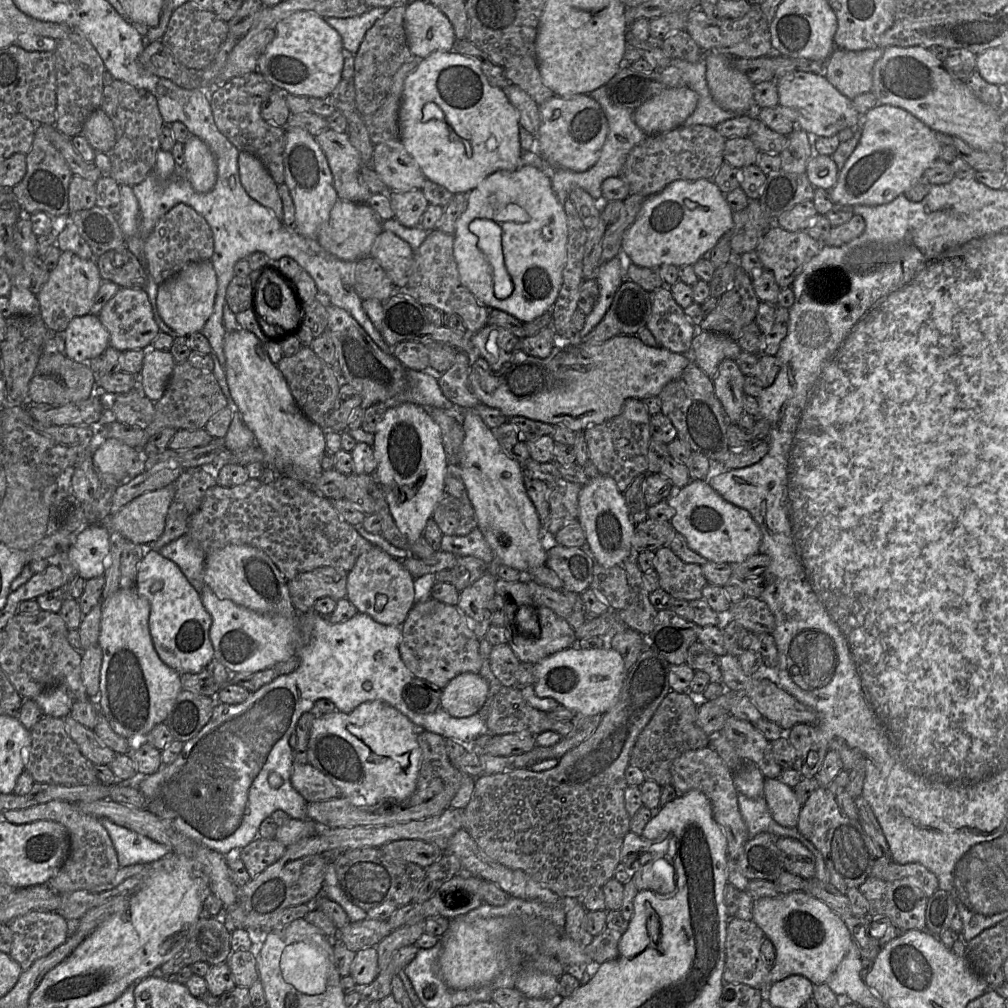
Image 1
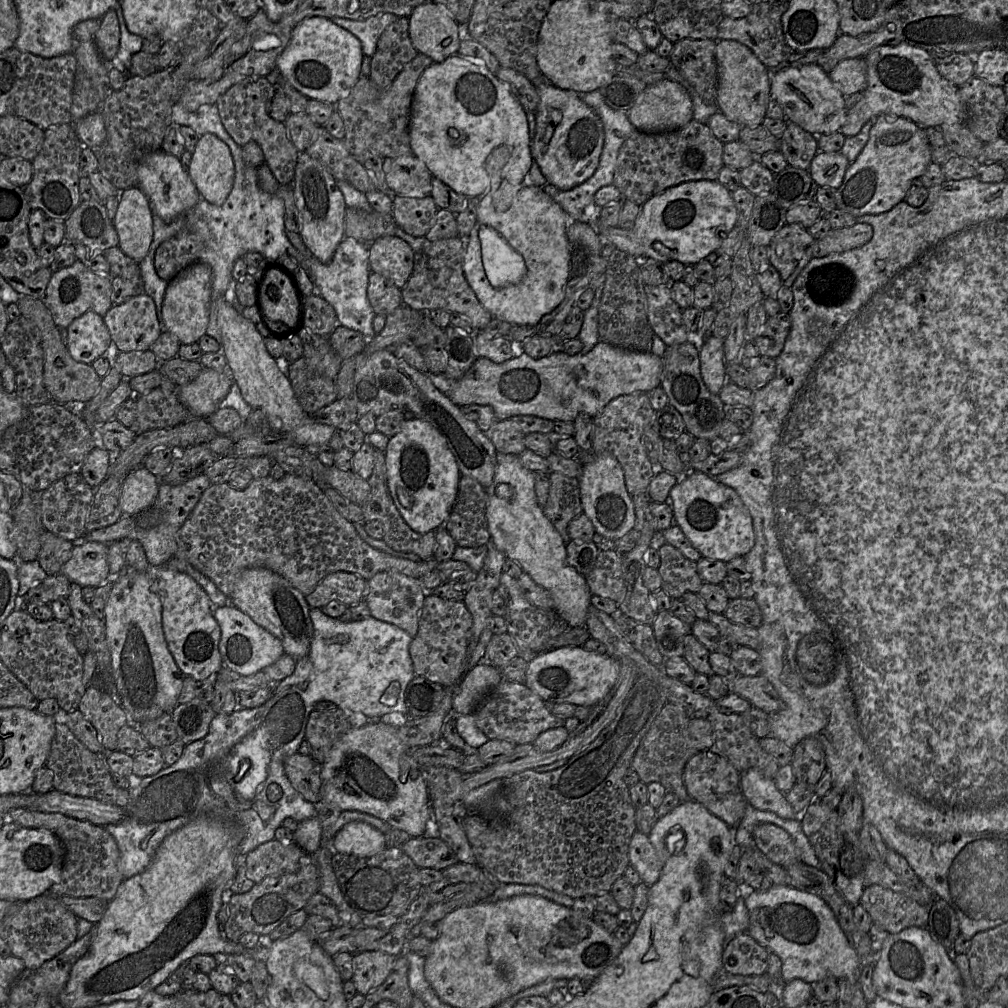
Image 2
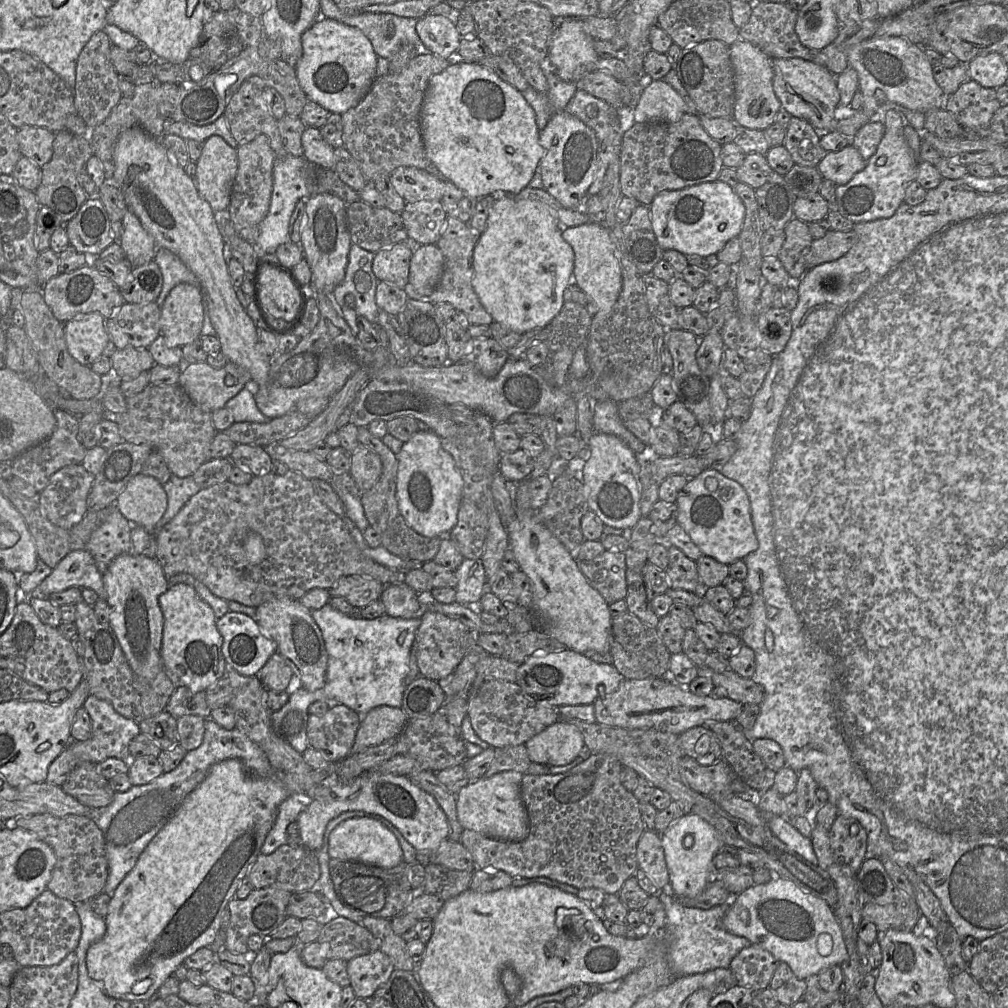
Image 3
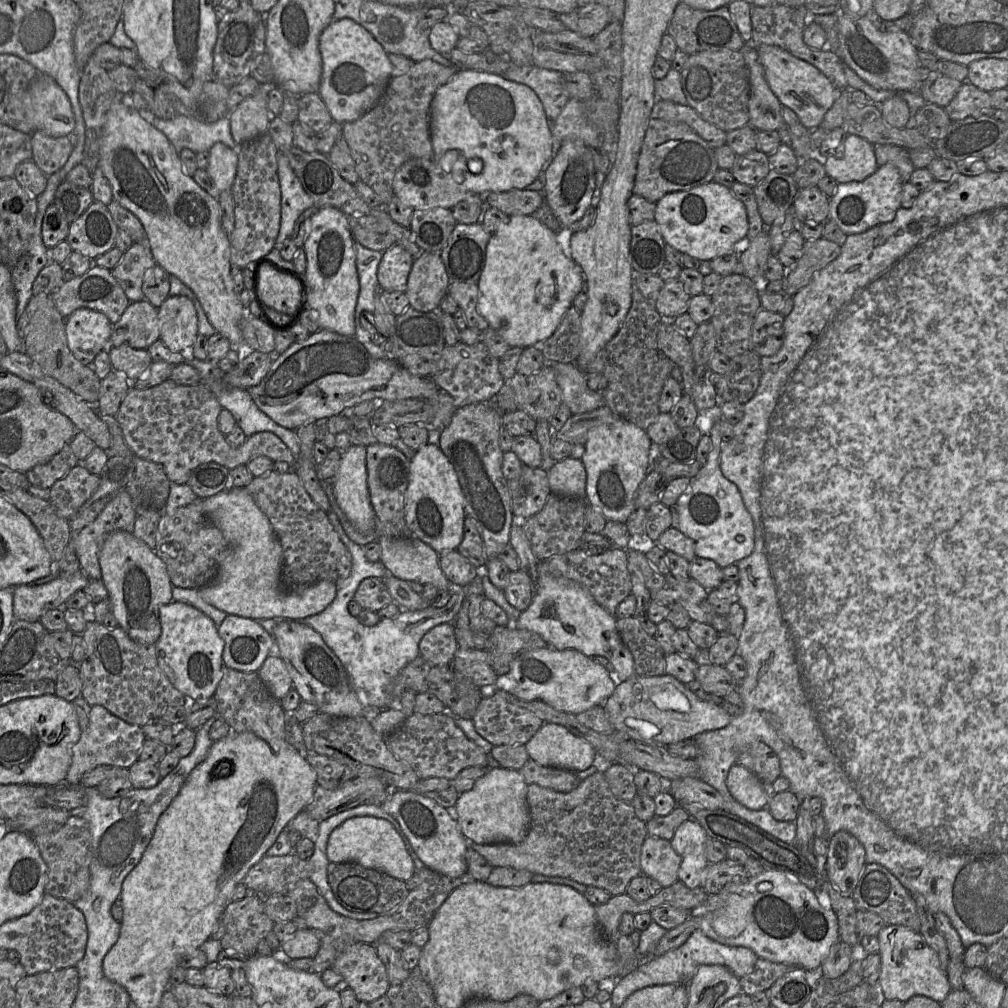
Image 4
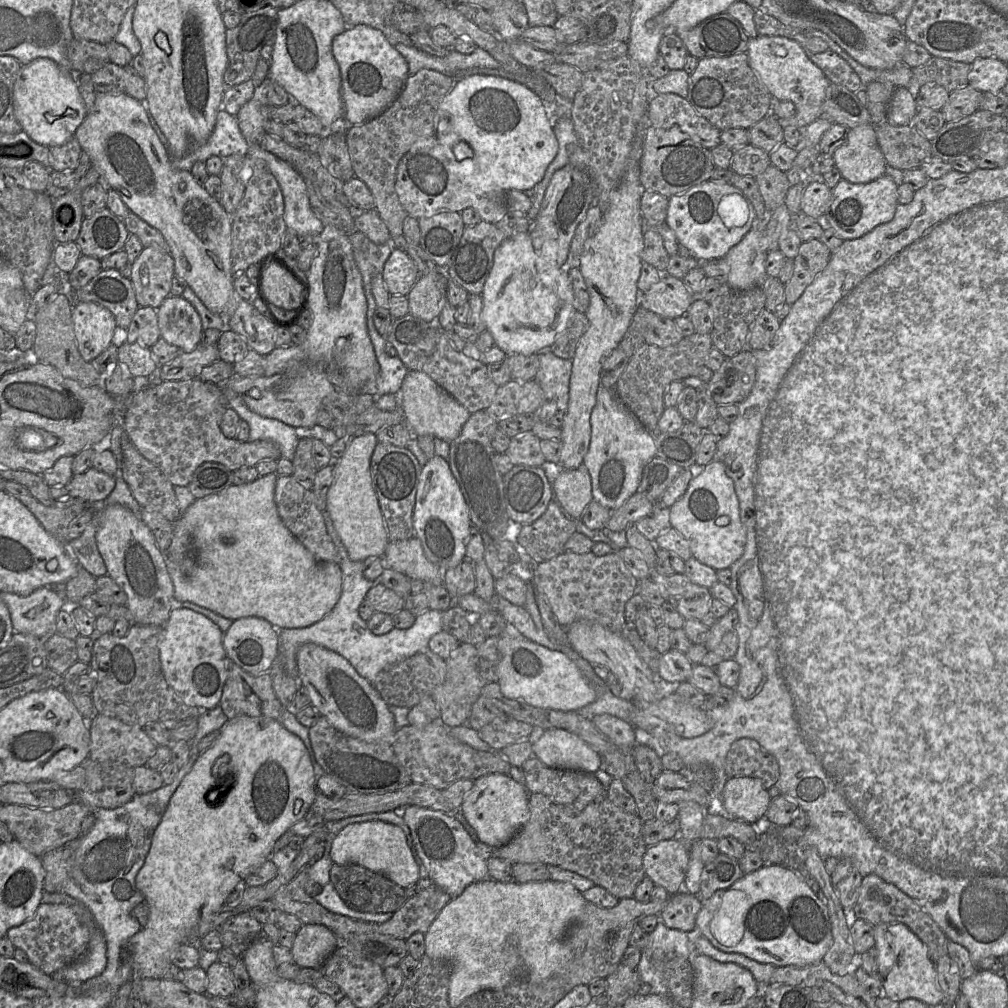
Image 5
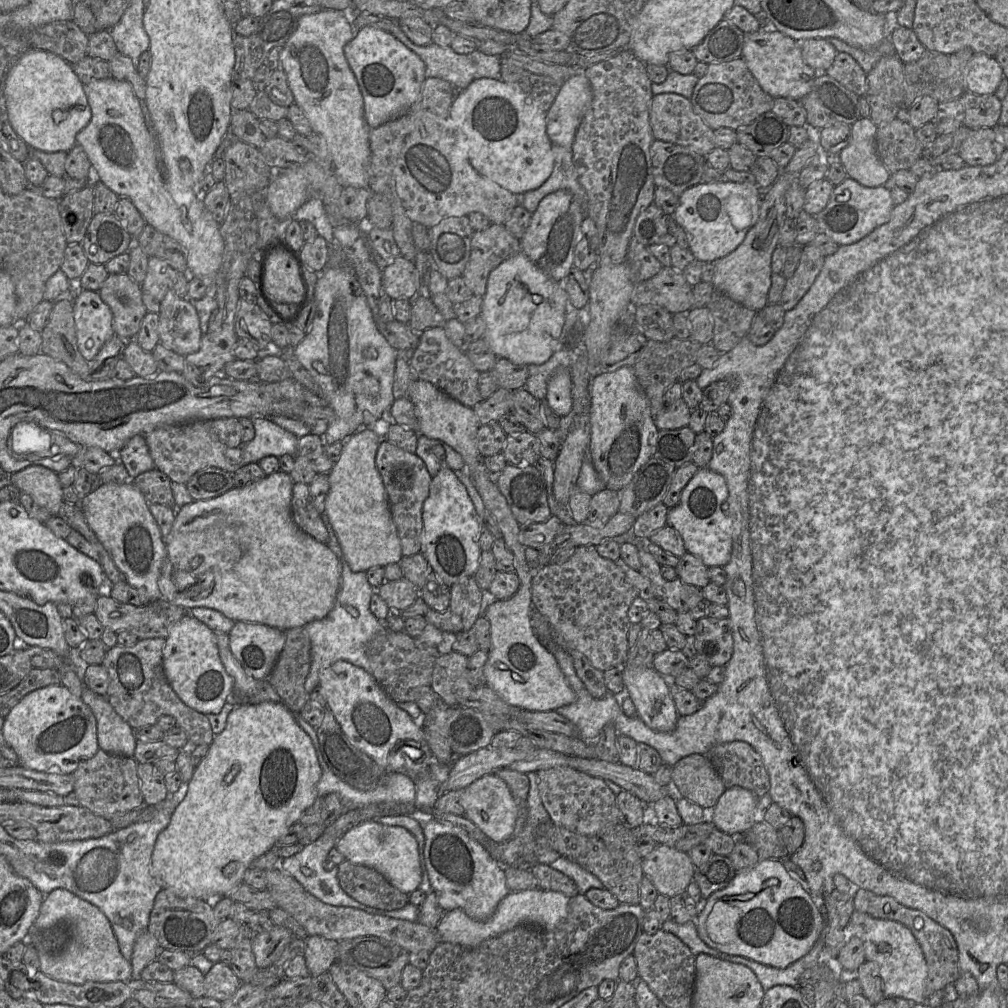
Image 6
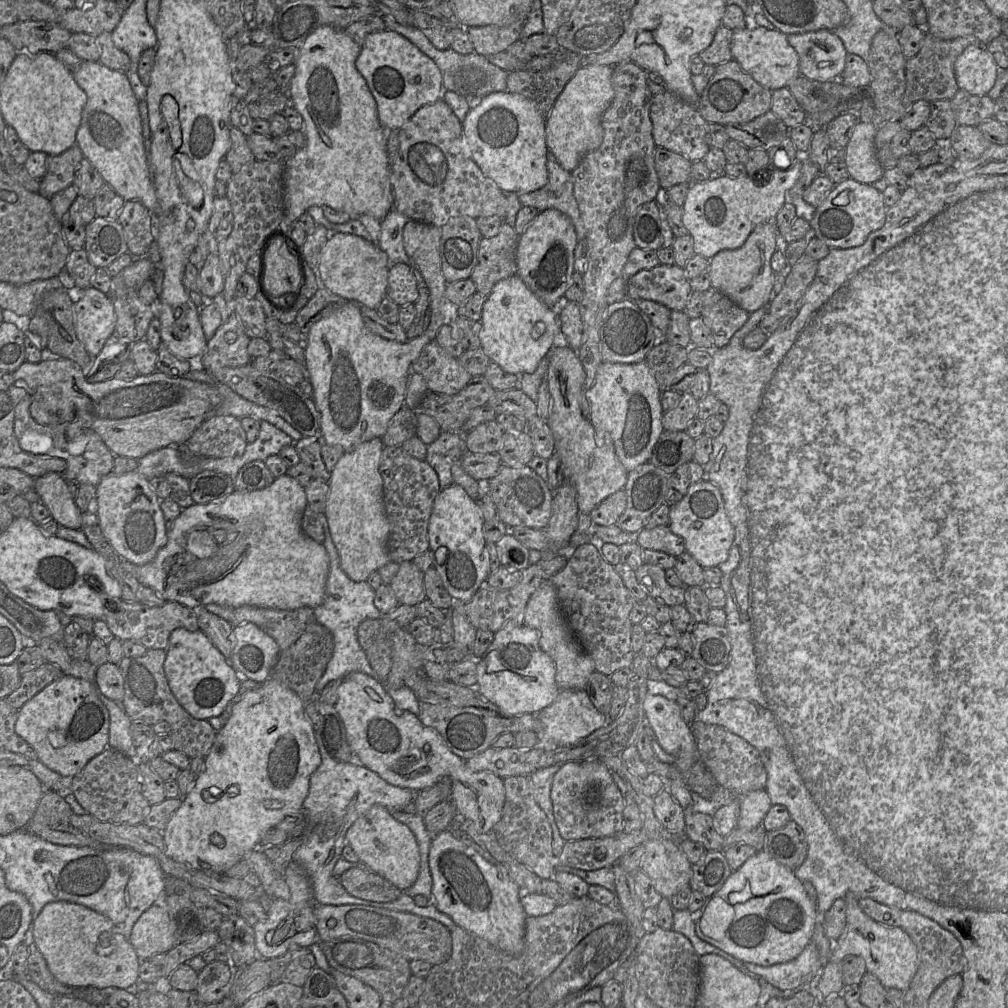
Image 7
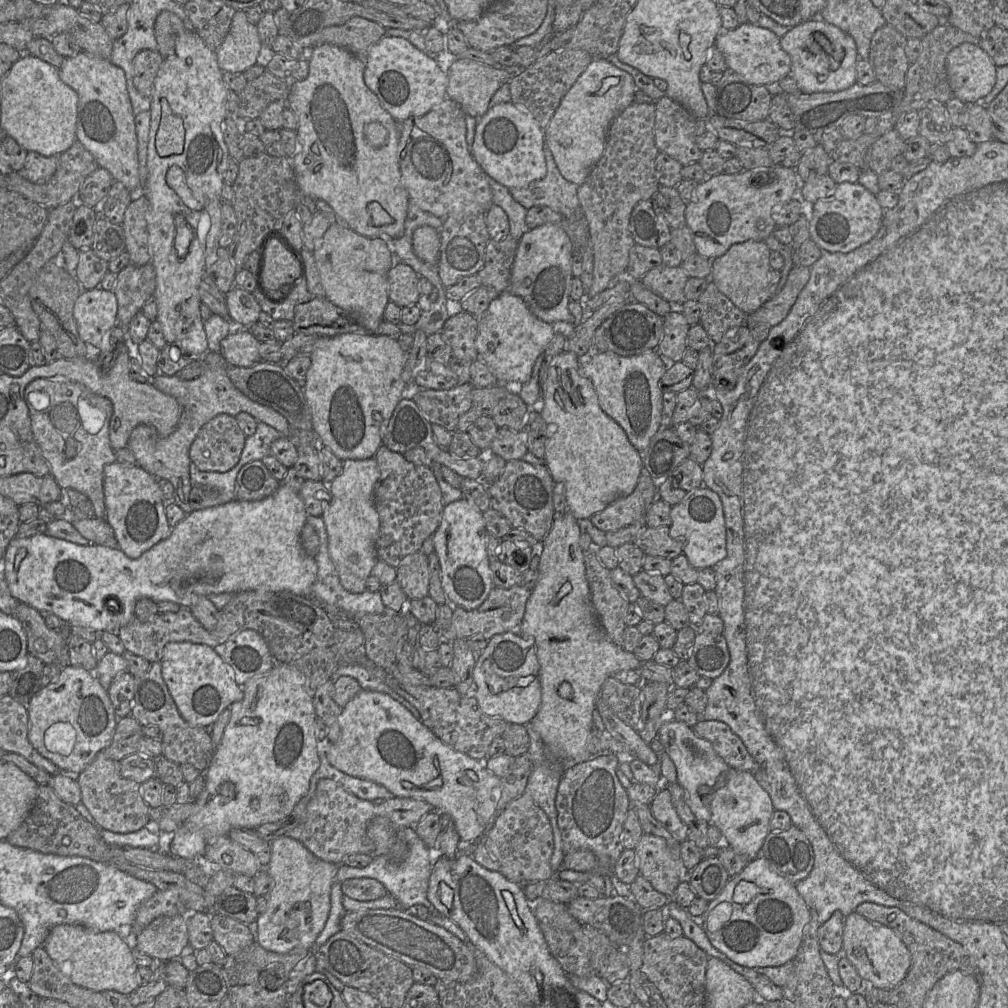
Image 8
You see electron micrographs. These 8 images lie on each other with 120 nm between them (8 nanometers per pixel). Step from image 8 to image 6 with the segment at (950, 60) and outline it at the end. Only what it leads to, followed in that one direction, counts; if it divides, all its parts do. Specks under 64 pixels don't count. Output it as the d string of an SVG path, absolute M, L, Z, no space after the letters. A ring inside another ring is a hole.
M974 53L966 69L966 90L976 95L992 95L1004 77L995 57Z

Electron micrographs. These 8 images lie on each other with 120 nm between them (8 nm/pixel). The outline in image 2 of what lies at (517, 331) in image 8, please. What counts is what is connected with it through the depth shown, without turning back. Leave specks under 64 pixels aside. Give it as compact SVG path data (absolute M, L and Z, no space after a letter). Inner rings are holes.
M522 185L522 187L518 190L517 194L512 200L510 207L504 212L497 212L493 206L493 196L494 192L488 191L481 199L477 209L477 223L475 224L474 228L471 230L470 234L465 240L465 255L463 260L463 271L465 278L473 291L475 292L479 302L482 306L495 318L506 321L512 325L528 325L528 326L537 326L540 322L541 318L550 313L553 309L555 309L563 299L564 296L564 289L566 284L570 278L570 258L571 258L571 244L567 238L567 228L571 222L576 222L576 220L571 220L567 213L561 208L561 206L555 202L545 191L542 187L537 187L535 185ZM481 225L486 225L495 229L508 243L509 245L515 249L524 259L526 265L526 274L522 278L522 280L516 285L506 285L504 287L496 288L490 284L490 280L487 274L486 267L483 263L483 258L481 254L481 243L478 237L478 231Z

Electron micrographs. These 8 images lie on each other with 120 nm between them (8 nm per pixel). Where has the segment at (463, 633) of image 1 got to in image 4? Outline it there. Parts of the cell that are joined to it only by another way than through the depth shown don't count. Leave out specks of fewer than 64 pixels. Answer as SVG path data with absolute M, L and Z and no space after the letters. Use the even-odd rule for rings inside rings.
M454 623L433 627L419 642L419 656L438 666L450 666L457 649Z

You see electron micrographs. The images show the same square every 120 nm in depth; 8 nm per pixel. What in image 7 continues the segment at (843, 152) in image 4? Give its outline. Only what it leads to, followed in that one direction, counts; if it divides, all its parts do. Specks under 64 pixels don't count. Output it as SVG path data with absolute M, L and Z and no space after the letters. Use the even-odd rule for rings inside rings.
M859 122L845 148L845 165L849 178L862 184L873 184L884 178L885 169L876 156L877 130L871 122Z

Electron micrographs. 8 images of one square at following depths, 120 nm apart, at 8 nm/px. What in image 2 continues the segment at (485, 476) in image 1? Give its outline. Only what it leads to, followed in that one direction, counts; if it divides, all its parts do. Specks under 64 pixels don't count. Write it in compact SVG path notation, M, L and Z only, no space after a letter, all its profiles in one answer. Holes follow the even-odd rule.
M497 452L496 459L493 482L485 489L491 542L550 593L554 611L570 627L585 626L592 594L586 578L568 563L566 544L537 501L535 473L521 464L518 455Z

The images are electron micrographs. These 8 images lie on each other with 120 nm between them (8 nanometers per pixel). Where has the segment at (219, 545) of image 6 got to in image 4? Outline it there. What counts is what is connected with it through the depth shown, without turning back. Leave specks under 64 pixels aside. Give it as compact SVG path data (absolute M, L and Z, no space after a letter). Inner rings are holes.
M230 487L226 488L217 494L214 494L203 500L203 512L205 516L210 520L212 526L218 527L224 536L224 549L220 552L219 562L215 570L213 578L204 586L199 588L200 597L208 604L224 611L227 614L234 614L245 618L251 619L277 619L277 620L302 620L306 617L318 614L327 608L334 600L337 593L337 586L330 580L321 580L310 586L306 586L298 591L288 591L283 587L282 580L282 563L283 563L283 552L281 544L272 528L272 525L267 516L260 510L255 503L253 497L247 492L245 488Z

